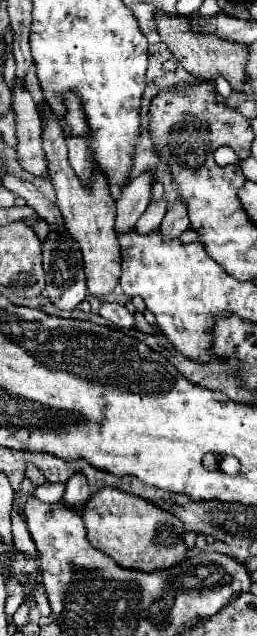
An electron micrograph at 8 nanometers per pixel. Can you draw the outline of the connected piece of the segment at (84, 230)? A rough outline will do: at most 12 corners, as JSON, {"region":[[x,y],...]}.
{"region":[[43,105],[43,149],[57,205],[103,299],[121,275],[115,205],[95,173],[81,185],[65,133]]}

